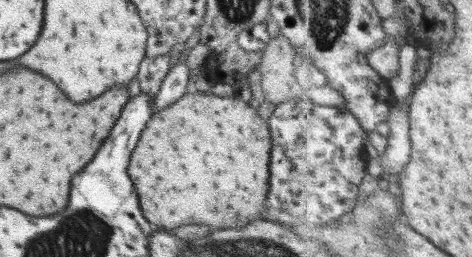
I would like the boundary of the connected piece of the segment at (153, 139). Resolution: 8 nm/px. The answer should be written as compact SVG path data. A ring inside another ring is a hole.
M187 91L176 102L172 102L170 106L162 108L160 112L156 112L148 122L146 128L140 132L140 138L136 142L136 148L130 154L130 164L126 168L134 190L138 194L138 202L140 202L140 210L142 216L148 220L150 224L157 227L162 226L166 230L178 228L182 224L206 224L208 228L242 228L246 226L250 220L256 220L260 216L260 212L264 210L264 196L268 192L268 154L270 152L270 134L267 122L264 122L258 115L256 110L250 107L248 103L243 102L237 96L230 98L222 98L209 92L208 94L200 91Z

